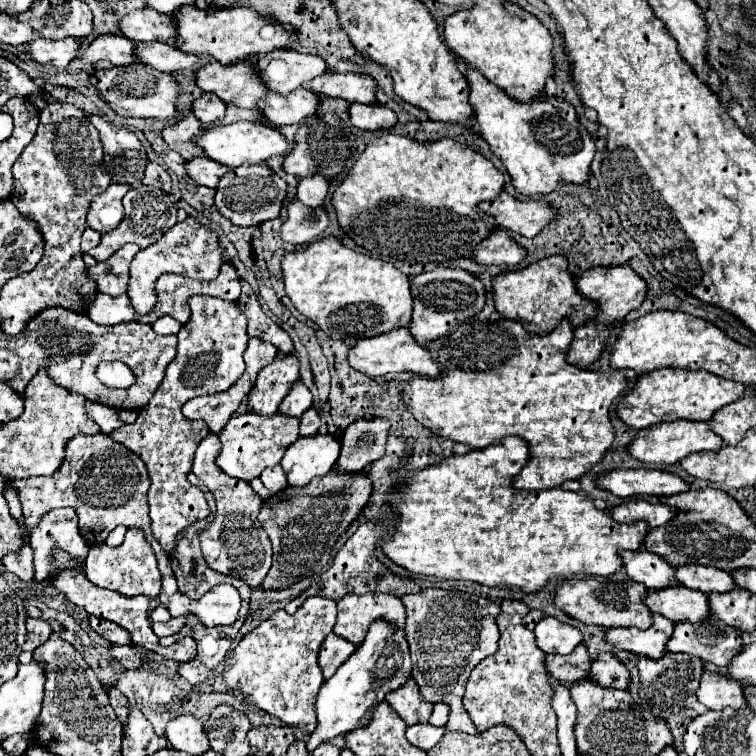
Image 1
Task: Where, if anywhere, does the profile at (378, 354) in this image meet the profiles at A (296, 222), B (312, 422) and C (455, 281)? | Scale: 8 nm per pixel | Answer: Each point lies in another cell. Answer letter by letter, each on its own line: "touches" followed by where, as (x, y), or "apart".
A: apart
B: apart
C: touches (414, 338)

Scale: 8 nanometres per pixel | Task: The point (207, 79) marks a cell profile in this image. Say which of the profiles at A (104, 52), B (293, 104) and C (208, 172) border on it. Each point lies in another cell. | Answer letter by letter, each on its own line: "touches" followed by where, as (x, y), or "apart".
A: apart
B: touches (262, 98)
C: apart

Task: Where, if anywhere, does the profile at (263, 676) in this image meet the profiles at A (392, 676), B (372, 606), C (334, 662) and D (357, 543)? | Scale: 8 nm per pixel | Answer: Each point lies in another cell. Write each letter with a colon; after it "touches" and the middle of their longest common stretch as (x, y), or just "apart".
A: touches (314, 707)
B: touches (336, 617)
C: touches (317, 655)
D: touches (305, 600)

